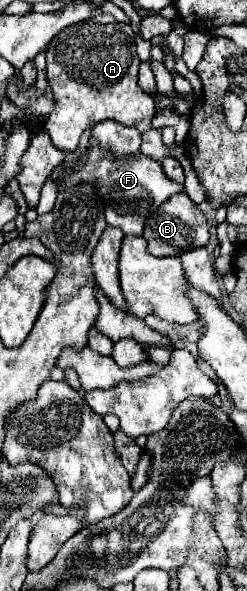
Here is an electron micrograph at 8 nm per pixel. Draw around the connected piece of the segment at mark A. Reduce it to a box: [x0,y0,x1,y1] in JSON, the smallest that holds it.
[45,16,155,152]

